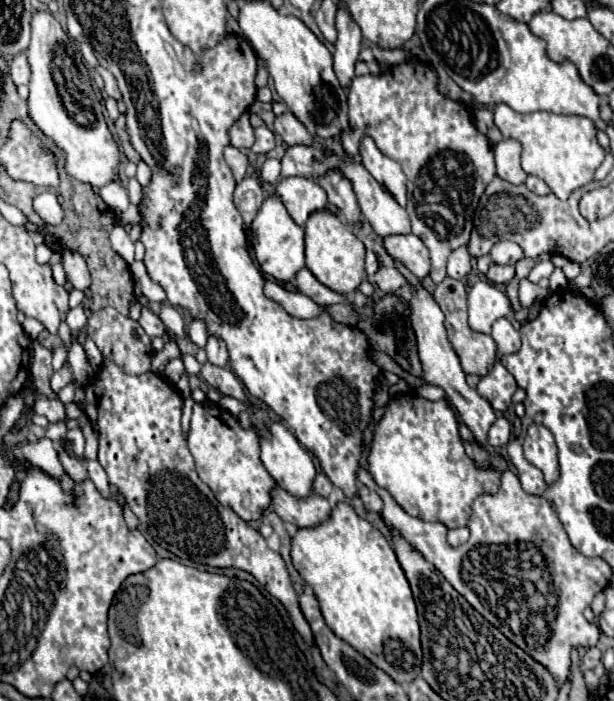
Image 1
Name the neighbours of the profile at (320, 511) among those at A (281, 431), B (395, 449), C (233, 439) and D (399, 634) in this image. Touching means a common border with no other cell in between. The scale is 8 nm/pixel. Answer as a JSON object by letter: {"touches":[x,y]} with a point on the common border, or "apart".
{"A":{"touches":[294,495]},"B":"apart","C":{"touches":[272,498]},"D":{"touches":[318,523]}}

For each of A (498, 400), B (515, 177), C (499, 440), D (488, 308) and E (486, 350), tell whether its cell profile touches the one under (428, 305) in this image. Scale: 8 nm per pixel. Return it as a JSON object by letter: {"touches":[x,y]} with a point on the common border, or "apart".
{"A":{"touches":[484,399]},"B":"apart","C":{"touches":[488,431]},"D":"apart","E":{"touches":[446,333]}}

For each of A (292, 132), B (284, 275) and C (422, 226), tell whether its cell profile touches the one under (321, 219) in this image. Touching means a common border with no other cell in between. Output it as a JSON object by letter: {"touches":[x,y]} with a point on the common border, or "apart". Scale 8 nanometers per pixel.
{"A":"apart","B":{"touches":[304,246]},"C":"apart"}

